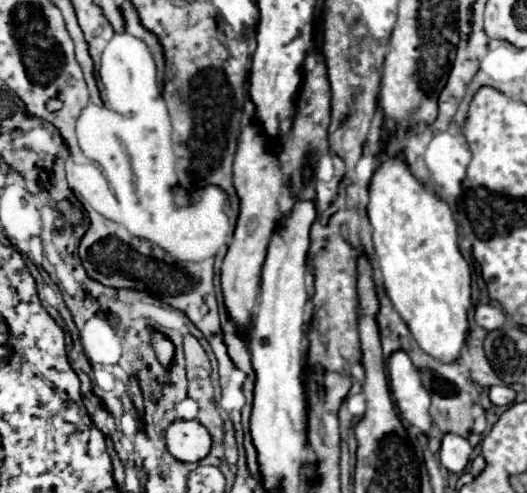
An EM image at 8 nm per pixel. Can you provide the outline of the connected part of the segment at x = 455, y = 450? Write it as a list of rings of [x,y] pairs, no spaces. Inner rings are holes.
[[[445,433],[441,439],[441,449],[439,449],[439,461],[447,471],[453,473],[463,473],[469,459],[471,459],[473,447],[469,441],[461,435],[455,433]]]

